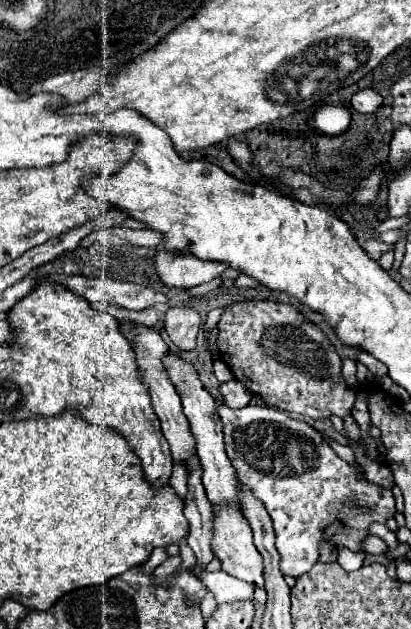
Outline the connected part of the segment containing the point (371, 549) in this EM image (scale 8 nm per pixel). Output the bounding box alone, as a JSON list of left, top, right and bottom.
[364,536,388,554]

